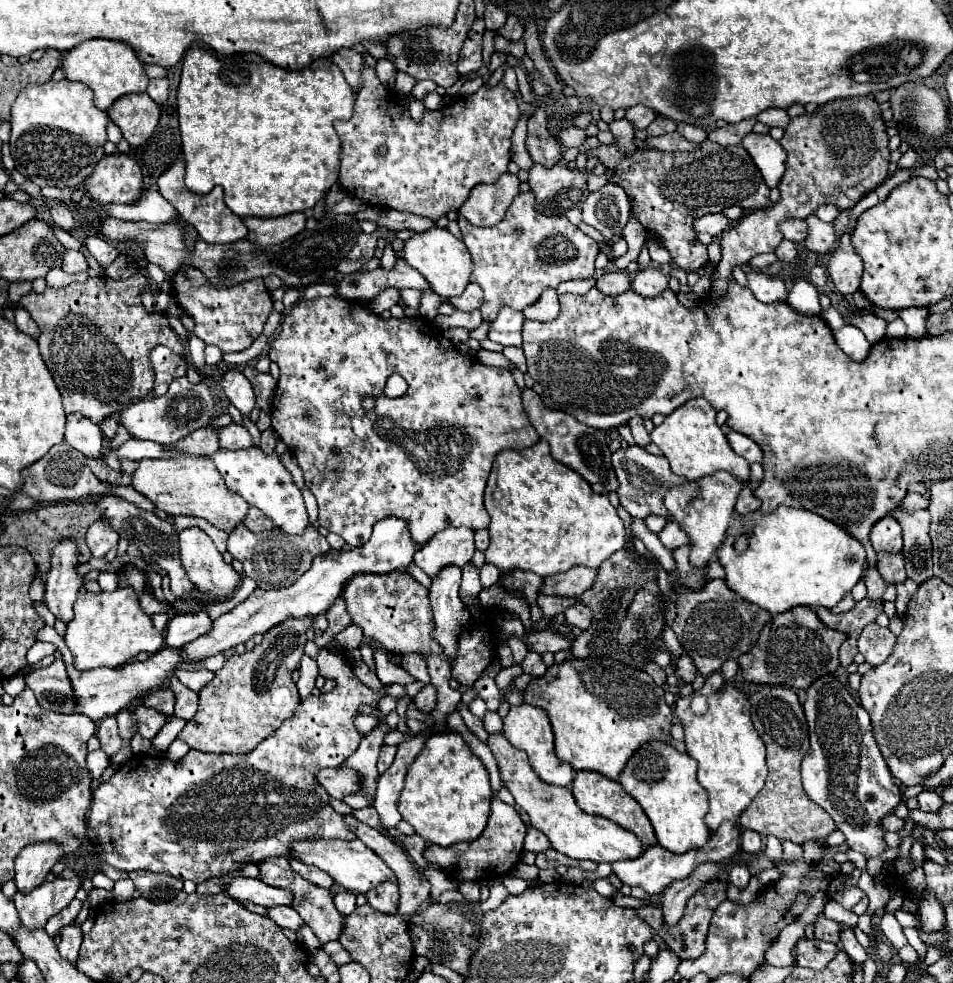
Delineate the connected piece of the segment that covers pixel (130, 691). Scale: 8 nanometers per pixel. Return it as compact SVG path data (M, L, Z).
M63 646L61 650L63 662L67 662L67 672L69 672L69 680L73 686L73 694L75 694L75 708L73 712L77 714L85 714L89 716L93 722L107 718L107 716L115 716L117 712L121 712L123 708L129 706L129 702L137 700L141 696L141 692L149 692L157 686L163 686L167 676L185 662L193 662L193 660L185 660L181 656L179 650L171 650L171 648L163 648L161 652L153 654L149 660L145 662L131 662L125 664L123 668L117 670L109 670L109 668L97 668L97 670L87 670L87 672L79 672L73 666L73 654L67 650L67 646Z

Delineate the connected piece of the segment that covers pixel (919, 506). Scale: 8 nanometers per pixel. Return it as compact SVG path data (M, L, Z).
M907 494L907 498L901 502L901 508L905 512L915 512L915 510L925 510L929 506L927 498L923 498L921 494Z

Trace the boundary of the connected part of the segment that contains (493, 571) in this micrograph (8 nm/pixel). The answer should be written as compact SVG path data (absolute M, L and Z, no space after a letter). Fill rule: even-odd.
M483 564L483 568L479 572L481 572L481 584L483 584L483 588L495 586L497 580L499 580L499 574L501 574L497 570L497 566L493 566L493 564Z

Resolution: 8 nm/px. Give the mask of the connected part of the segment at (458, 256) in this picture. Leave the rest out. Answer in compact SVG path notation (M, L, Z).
M431 228L427 232L415 234L413 238L409 238L405 242L403 252L405 252L407 264L413 266L415 270L419 270L443 300L463 294L465 286L469 284L469 276L471 276L471 270L473 270L471 254L469 254L467 246L463 244L463 240L455 238L449 230Z

